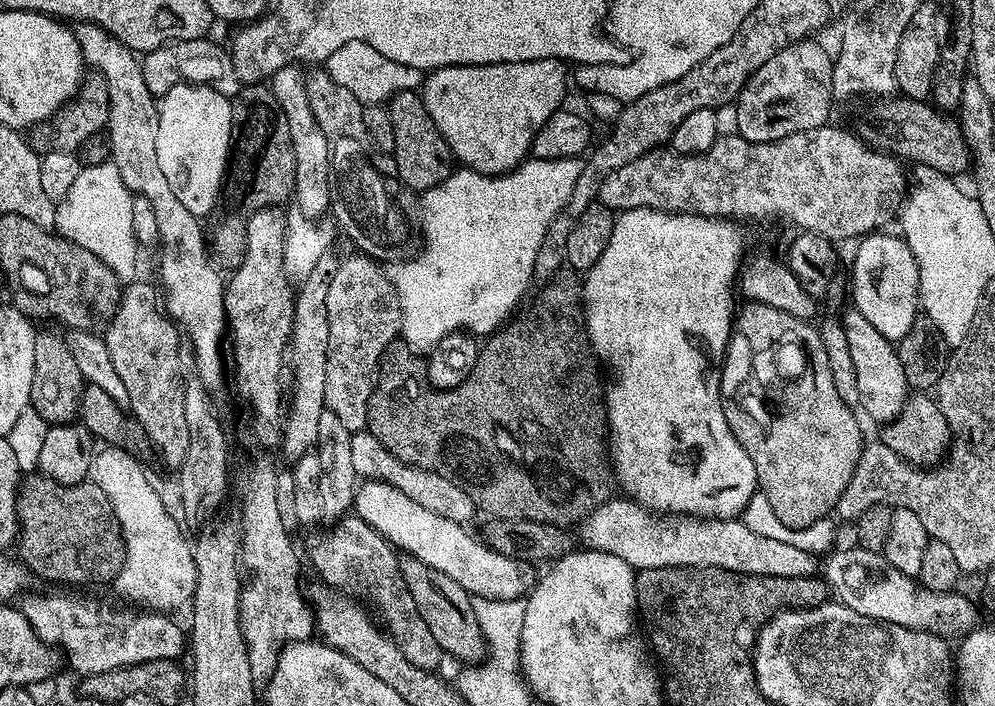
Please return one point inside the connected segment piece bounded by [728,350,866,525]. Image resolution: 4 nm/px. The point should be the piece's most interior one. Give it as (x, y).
(803, 465)

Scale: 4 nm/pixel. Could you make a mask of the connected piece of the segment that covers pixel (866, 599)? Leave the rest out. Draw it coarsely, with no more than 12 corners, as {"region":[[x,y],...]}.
{"region":[[878,552],[822,560],[854,614],[945,638],[977,627],[955,591],[921,588]]}

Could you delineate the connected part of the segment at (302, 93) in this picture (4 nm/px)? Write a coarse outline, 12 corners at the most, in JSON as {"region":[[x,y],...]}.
{"region":[[305,69],[270,87],[294,145],[294,202],[304,214],[332,204],[332,155],[314,118]]}

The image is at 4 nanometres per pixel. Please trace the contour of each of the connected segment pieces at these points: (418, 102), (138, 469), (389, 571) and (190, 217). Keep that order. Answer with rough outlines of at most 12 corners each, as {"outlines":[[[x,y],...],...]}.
{"outlines":[[[419,91],[387,101],[398,178],[423,194],[454,171]],[[124,446],[92,458],[124,533],[114,587],[160,614],[196,589],[196,557]],[[361,516],[312,536],[328,586],[345,580],[414,666],[445,652],[418,614],[397,549]],[[75,29],[110,90],[111,163],[158,222],[166,312],[195,375],[224,380],[225,277],[158,166],[157,97],[137,53]]]}

